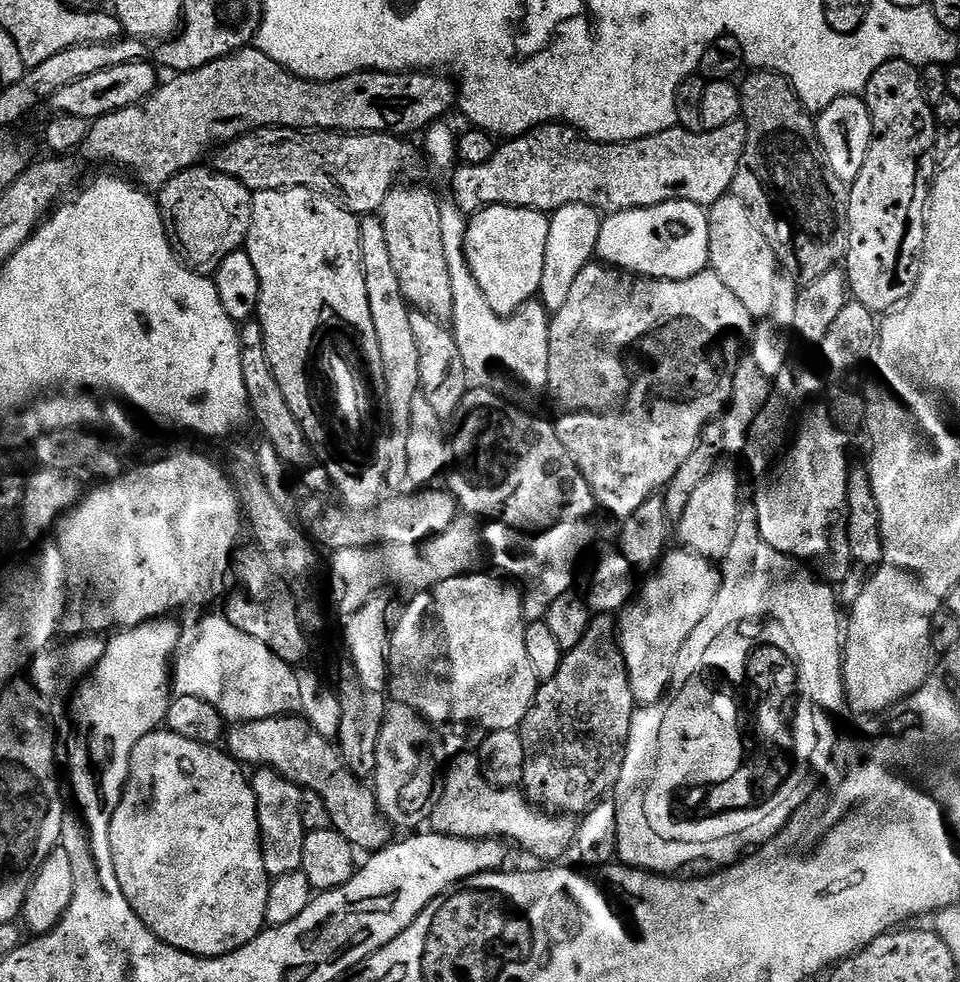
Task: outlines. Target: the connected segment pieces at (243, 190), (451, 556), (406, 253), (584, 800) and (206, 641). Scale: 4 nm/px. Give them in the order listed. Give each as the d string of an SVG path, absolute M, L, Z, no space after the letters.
M204 167L188 168L170 178L159 189L158 203L164 231L177 256L192 271L212 274L227 256L245 247L252 217L253 193L233 176Z
M460 518L446 531L425 540L424 543L391 545L383 550L354 548L333 551L330 556L332 557L331 603L340 604L341 617L354 615L365 601L365 597L359 596L359 592L374 587L380 575L384 575L388 580L393 579L393 586L401 588L402 591L408 592L407 594L424 592L446 578L471 573L479 565L476 563L484 556L485 544L489 554L492 555L493 566L501 568L496 570L501 573L509 572L504 573L509 577L517 576L512 578L522 585L526 593L525 617L529 621L536 620L539 616L540 619L547 617L550 605L573 587L572 579L576 576L576 563L592 540L591 523L588 520L567 520L544 532L525 534L504 524L488 522L483 525L484 536L480 533L478 525L480 524L475 519Z
M403 184L386 194L378 213L382 230L386 230L386 243L390 246L390 259L398 274L398 286L402 286L402 294L417 311L437 318L451 317L454 286L450 286L446 246L442 242L441 201L436 200L428 188Z
M596 614L588 621L586 634L582 634L582 642L578 646L567 649L563 653L564 661L556 668L556 673L548 681L541 683L536 689L536 697L526 714L524 723L520 725L518 731L522 738L522 750L524 751L524 779L522 781L522 791L533 804L543 806L548 810L559 810L564 814L583 814L588 812L605 799L604 796L609 791L615 789L616 784L620 781L622 766L624 765L624 748L628 741L631 740L630 726L632 725L632 716L638 707L634 694L630 690L630 680L628 671L624 662L624 656L620 652L620 638L618 635L618 620L612 614Z
M224 614L204 616L200 624L194 625L193 628L185 627L181 631L180 647L176 649L172 661L170 688L175 695L202 698L210 702L210 706L214 706L218 714L222 714L222 718L233 725L271 716L287 716L300 707L293 665L282 662L282 658L262 646L258 638L250 638L250 634L238 630L238 626L231 624Z

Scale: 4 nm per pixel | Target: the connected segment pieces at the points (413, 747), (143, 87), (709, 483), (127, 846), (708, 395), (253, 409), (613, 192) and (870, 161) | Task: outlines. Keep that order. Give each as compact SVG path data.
M399 702L385 711L382 730L376 739L374 791L381 814L397 829L419 829L416 827L420 820L427 821L431 817L442 787L442 768L436 765L436 752L438 740L433 725L423 716Z
M141 58L118 66L110 66L78 82L70 82L68 86L62 86L62 90L58 90L52 96L50 108L53 109L51 111L65 116L77 116L82 122L91 122L114 110L122 110L126 106L134 106L142 102L158 87L157 69L151 63L148 65L146 61L147 59Z
M721 462L698 486L695 494L690 494L690 503L686 506L686 514L675 525L674 536L681 540L683 547L690 552L696 552L699 556L704 556L713 562L723 561L724 556L730 550L730 542L734 540L736 527L742 501L740 501L740 478L741 473L737 465Z
M157 730L146 734L137 742L130 758L128 782L124 785L124 793L120 804L114 810L110 822L110 850L114 858L114 874L118 874L118 886L122 886L122 894L126 894L126 902L142 918L142 922L162 942L182 950L186 954L205 956L212 960L216 956L225 956L258 938L266 925L266 898L270 877L266 870L266 862L262 862L262 846L260 845L260 823L258 822L258 806L254 798L252 781L245 769L228 755L227 751L211 744L190 742L190 738L182 738L182 734L174 734L167 730Z
M593 262L580 271L578 278L574 278L574 286L566 302L562 302L562 310L554 313L548 325L550 362L546 396L552 399L552 408L556 411L554 423L558 438L562 438L562 446L570 450L570 458L574 458L586 482L590 482L590 490L594 490L594 498L601 509L605 508L610 515L617 516L617 521L622 522L634 514L642 502L664 492L674 474L678 474L682 462L686 462L690 450L694 450L698 434L702 434L705 426L727 409L732 398L732 375L736 373L736 365L740 363L742 355L740 336L747 337L753 328L754 317L748 313L746 306L742 306L742 302L738 302L738 298L734 298L734 290L730 290L730 286L726 286L726 282L722 282L722 278L718 278L711 270L699 272L685 280L657 280L611 264Z
M253 318L239 325L240 353L242 354L242 382L246 382L248 407L251 419L260 423L263 439L274 446L285 465L300 468L310 460L310 449L307 438L300 429L294 416L290 414L290 406L286 406L286 398L282 398L282 390L278 382L274 382L274 370L270 370L270 362L266 362L266 338L262 334L259 319Z
M739 119L711 130L688 132L677 126L653 136L644 136L641 140L630 140L622 144L597 144L563 122L545 122L522 136L505 139L486 162L461 163L451 173L451 199L465 214L479 212L492 204L535 208L545 214L551 214L567 204L589 204L604 214L625 212L631 208L649 208L671 200L689 200L701 206L711 206L735 182L736 171L742 168L747 137L748 127L743 119Z
M888 60L870 78L868 87L862 93L863 99L868 105L868 112L872 116L872 145L866 154L866 162L858 174L858 178L850 186L848 194L848 229L850 230L850 246L846 257L846 271L848 273L848 287L855 303L866 306L874 314L891 312L897 304L904 303L912 291L916 288L916 277L918 275L918 257L922 252L924 242L924 220L912 220L912 203L916 200L916 175L920 172L920 159L936 144L936 131L938 125L933 105L928 103L924 96L924 85L920 82L920 72L917 65L908 64L905 60Z

